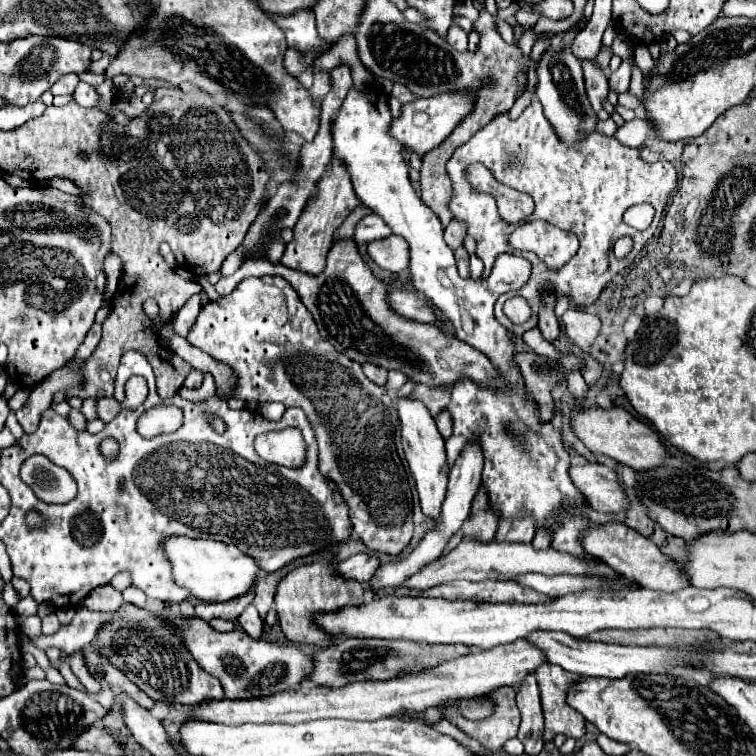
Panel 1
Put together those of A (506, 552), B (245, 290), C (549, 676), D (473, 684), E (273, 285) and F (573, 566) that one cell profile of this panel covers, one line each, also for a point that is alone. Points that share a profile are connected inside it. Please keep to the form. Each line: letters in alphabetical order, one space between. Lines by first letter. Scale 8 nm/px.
A F
B E
C
D

